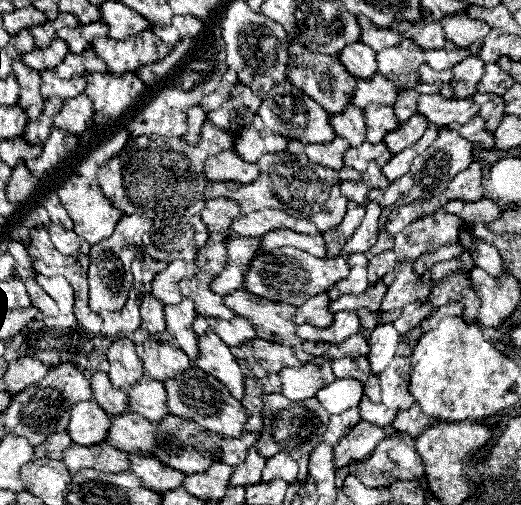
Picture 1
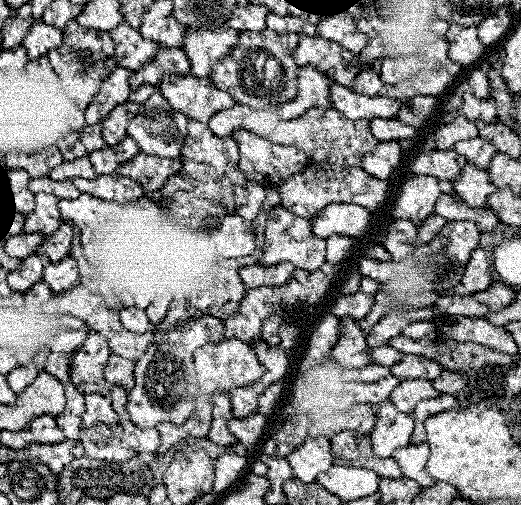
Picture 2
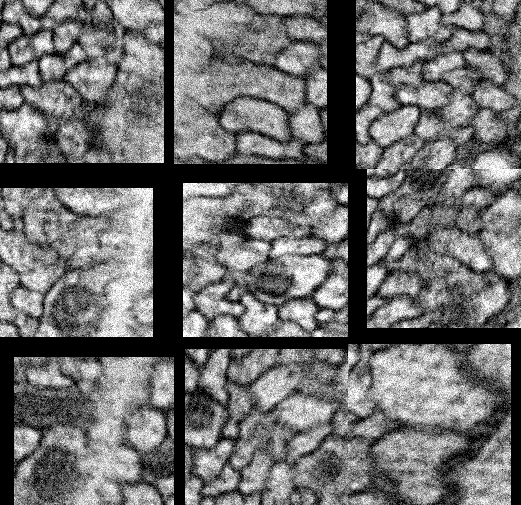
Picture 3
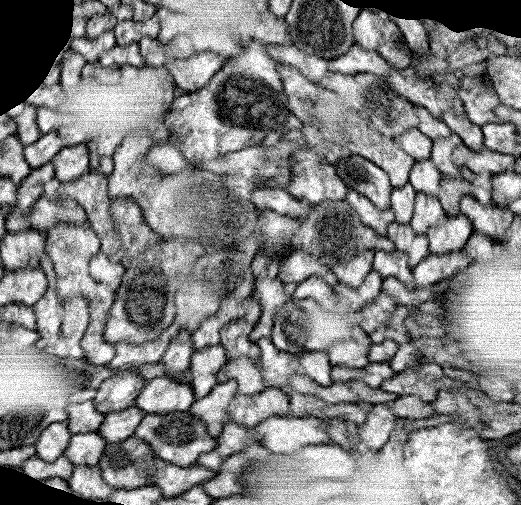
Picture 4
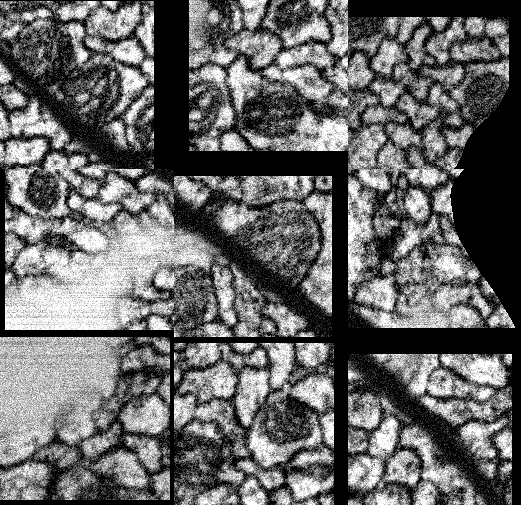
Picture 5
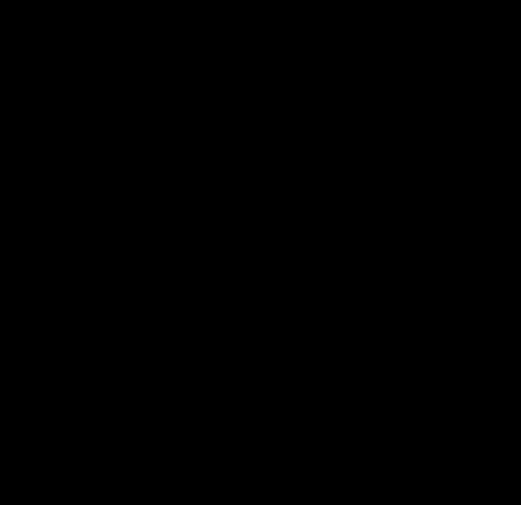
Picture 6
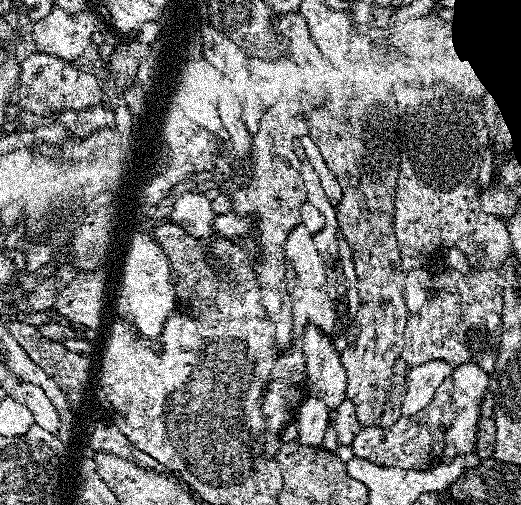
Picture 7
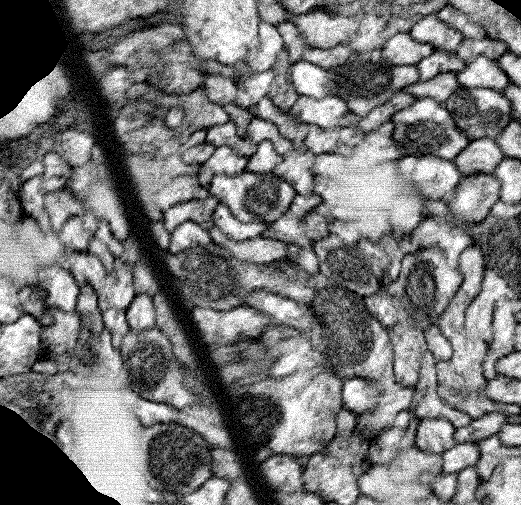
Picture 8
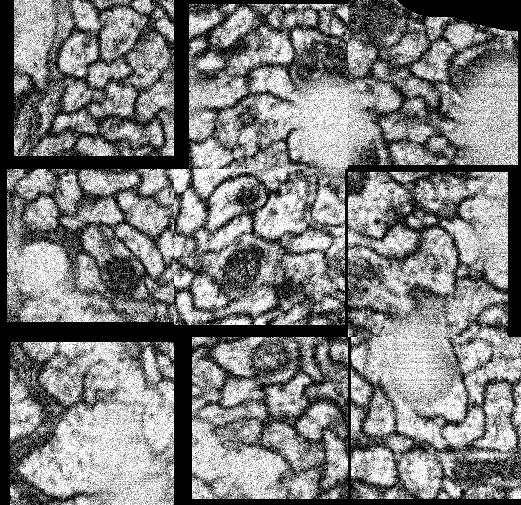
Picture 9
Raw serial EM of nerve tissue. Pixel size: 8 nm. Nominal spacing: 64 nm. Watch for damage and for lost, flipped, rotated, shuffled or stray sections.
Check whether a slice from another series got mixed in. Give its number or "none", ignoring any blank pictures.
7

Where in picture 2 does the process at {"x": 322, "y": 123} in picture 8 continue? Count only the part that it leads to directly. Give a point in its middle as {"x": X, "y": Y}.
{"x": 316, "y": 457}

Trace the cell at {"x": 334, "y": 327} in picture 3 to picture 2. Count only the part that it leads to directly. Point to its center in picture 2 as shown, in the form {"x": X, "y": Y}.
{"x": 370, "y": 394}

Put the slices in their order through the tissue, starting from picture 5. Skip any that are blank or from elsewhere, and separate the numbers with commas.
5, 1, 8, 4, 9, 3, 2

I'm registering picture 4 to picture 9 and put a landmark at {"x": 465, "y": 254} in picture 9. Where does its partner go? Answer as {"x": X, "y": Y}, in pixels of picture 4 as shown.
{"x": 109, "y": 149}

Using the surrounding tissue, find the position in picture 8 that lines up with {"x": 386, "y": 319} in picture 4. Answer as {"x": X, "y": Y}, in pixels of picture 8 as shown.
{"x": 173, "y": 183}

